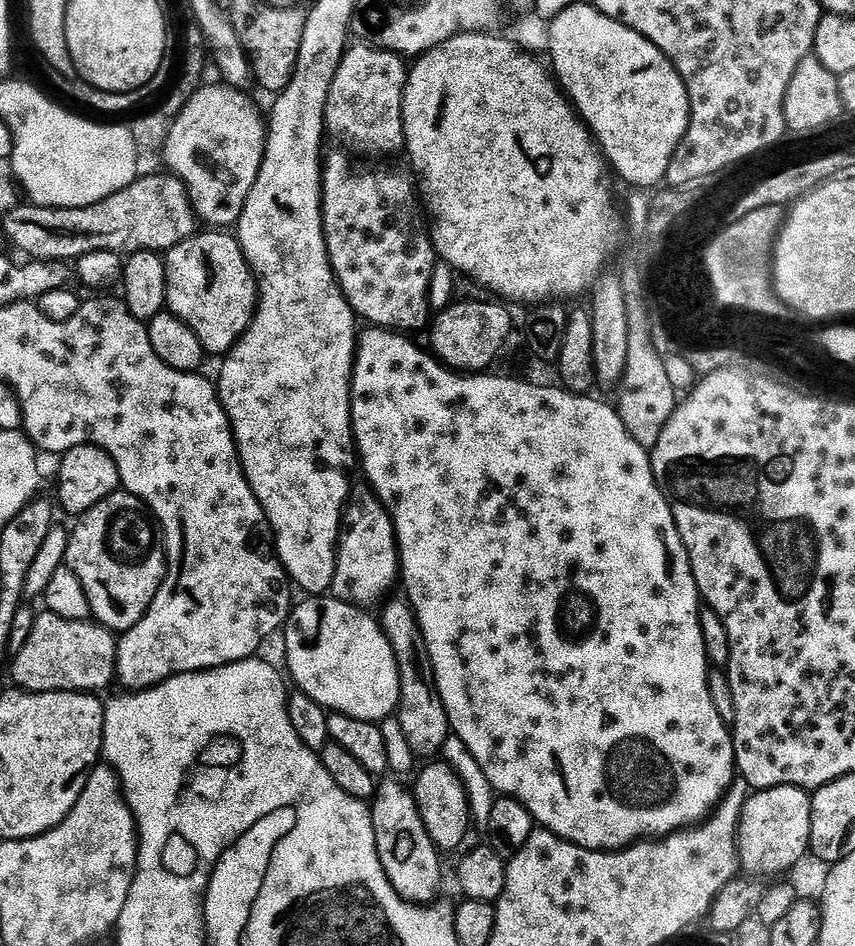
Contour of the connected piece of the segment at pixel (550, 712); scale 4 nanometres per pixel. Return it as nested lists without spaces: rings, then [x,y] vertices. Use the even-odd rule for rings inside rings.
[[[368,326],[359,333],[356,345],[356,363],[352,366],[352,434],[358,445],[358,456],[364,459],[364,472],[372,483],[371,491],[377,500],[388,509],[392,515],[392,525],[396,527],[396,544],[400,553],[400,567],[402,569],[403,591],[406,599],[416,612],[416,621],[420,623],[422,634],[426,638],[428,653],[432,659],[432,665],[436,671],[436,685],[438,692],[442,694],[442,702],[446,706],[448,715],[448,727],[458,739],[464,743],[464,748],[476,759],[478,767],[484,771],[484,776],[497,788],[499,795],[504,798],[517,800],[526,810],[530,810],[533,821],[541,829],[560,836],[572,844],[582,846],[586,850],[595,852],[618,852],[645,838],[663,838],[671,833],[687,829],[697,822],[703,821],[713,811],[708,804],[688,804],[688,740],[680,740],[676,748],[668,744],[668,736],[672,736],[672,728],[680,728],[676,736],[688,736],[688,692],[705,692],[710,687],[708,671],[710,665],[706,652],[706,642],[702,626],[700,625],[700,613],[702,600],[700,589],[696,587],[696,581],[692,579],[692,566],[688,562],[688,550],[684,547],[684,540],[676,529],[676,520],[672,517],[672,505],[661,485],[656,479],[652,469],[652,458],[649,449],[642,447],[631,433],[628,432],[619,411],[600,400],[595,400],[592,394],[577,394],[569,392],[563,386],[538,386],[527,378],[515,380],[512,376],[488,376],[492,374],[465,374],[457,369],[449,367],[443,360],[437,358],[427,347],[419,348],[415,339],[387,328]],[[572,584],[577,593],[583,594],[594,605],[594,627],[585,635],[581,644],[575,644],[567,640],[560,633],[562,631],[562,605],[566,597],[573,591]]]

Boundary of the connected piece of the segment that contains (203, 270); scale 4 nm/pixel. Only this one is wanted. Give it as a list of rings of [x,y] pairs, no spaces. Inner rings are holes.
[[[224,230],[204,231],[208,232],[197,231],[181,244],[175,244],[166,253],[169,293],[167,307],[172,315],[186,322],[186,326],[190,326],[194,334],[198,334],[209,357],[223,358],[236,347],[252,325],[258,307],[258,277],[252,271],[252,266],[235,235]]]

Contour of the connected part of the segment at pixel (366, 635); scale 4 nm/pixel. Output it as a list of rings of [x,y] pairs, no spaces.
[[[331,594],[323,596],[313,596],[304,598],[300,605],[291,609],[290,615],[286,621],[286,627],[283,629],[282,637],[284,636],[284,652],[288,655],[288,668],[286,667],[287,675],[290,677],[291,683],[297,684],[299,691],[305,696],[309,696],[314,702],[318,702],[325,710],[332,712],[341,712],[347,716],[354,718],[362,718],[373,722],[383,722],[393,715],[400,707],[400,685],[397,680],[397,661],[395,650],[392,648],[391,641],[388,640],[387,633],[375,615],[371,616],[371,611],[365,610],[363,607],[348,603],[347,600],[338,600]]]

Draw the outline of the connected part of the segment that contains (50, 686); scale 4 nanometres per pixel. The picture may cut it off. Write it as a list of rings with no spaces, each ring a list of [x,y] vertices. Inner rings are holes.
[[[44,610],[32,624],[24,645],[10,664],[10,680],[25,692],[86,692],[100,694],[113,687],[117,679],[116,652],[118,640],[100,640],[104,625],[92,620],[67,620]],[[16,660],[24,660],[24,668]],[[24,672],[24,680],[20,680]],[[104,680],[104,687],[96,684]]]

